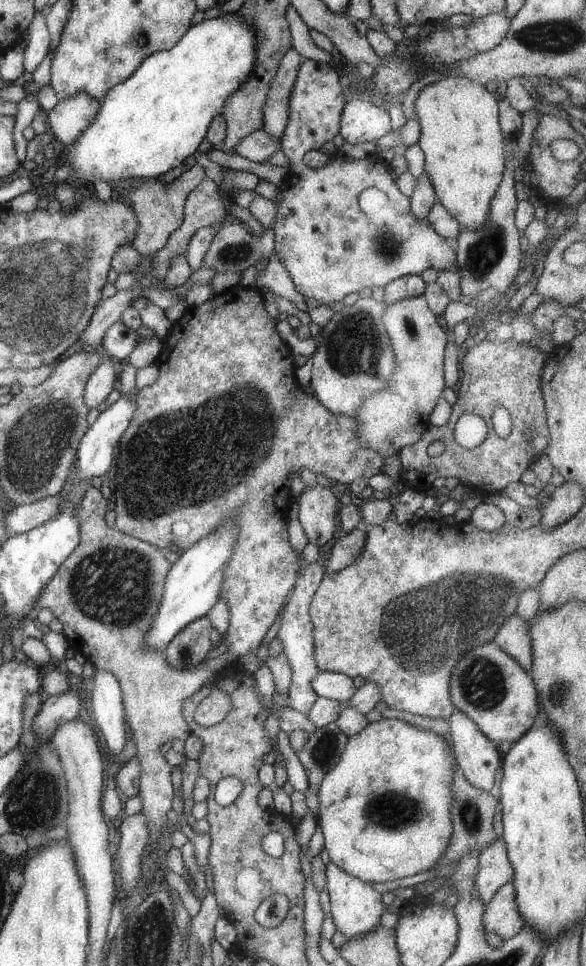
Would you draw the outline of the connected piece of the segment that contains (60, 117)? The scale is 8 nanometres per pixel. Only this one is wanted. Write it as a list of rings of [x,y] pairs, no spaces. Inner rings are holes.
[[[80,92],[55,104],[54,108],[46,113],[46,122],[49,123],[53,138],[62,142],[65,147],[68,147],[76,141],[80,132],[86,129],[99,109],[100,102],[97,99],[87,96],[84,92]]]

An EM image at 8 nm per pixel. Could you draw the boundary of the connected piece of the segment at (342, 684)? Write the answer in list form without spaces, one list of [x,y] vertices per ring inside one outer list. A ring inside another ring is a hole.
[[[319,671],[311,681],[311,688],[317,697],[325,697],[347,705],[356,691],[351,677],[333,671]]]

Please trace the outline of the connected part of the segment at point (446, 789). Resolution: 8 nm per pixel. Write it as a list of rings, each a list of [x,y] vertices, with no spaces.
[[[384,719],[368,722],[359,732],[350,736],[343,747],[336,765],[324,774],[320,787],[316,794],[319,799],[319,822],[324,835],[324,846],[328,852],[329,860],[348,875],[369,882],[389,882],[396,878],[405,878],[423,870],[433,868],[437,859],[444,853],[449,837],[452,833],[450,817],[450,804],[452,803],[451,781],[455,770],[454,755],[451,744],[447,738],[433,734],[431,731],[424,731],[410,724],[397,719]]]

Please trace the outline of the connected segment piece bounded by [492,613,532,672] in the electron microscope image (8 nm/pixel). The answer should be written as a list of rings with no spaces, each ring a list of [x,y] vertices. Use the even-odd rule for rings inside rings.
[[[513,613],[504,620],[492,640],[522,669],[529,672],[532,663],[532,646],[528,622]]]

